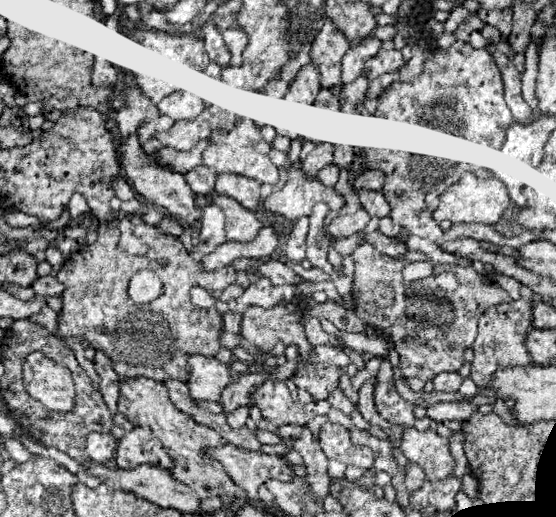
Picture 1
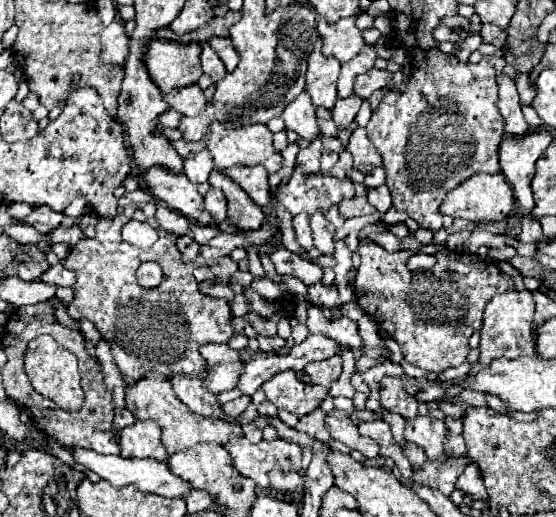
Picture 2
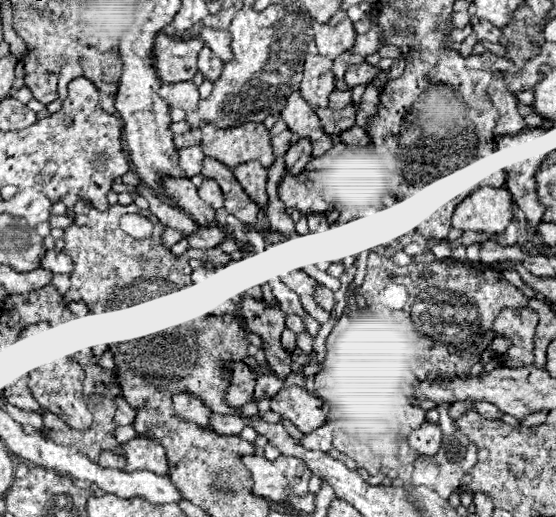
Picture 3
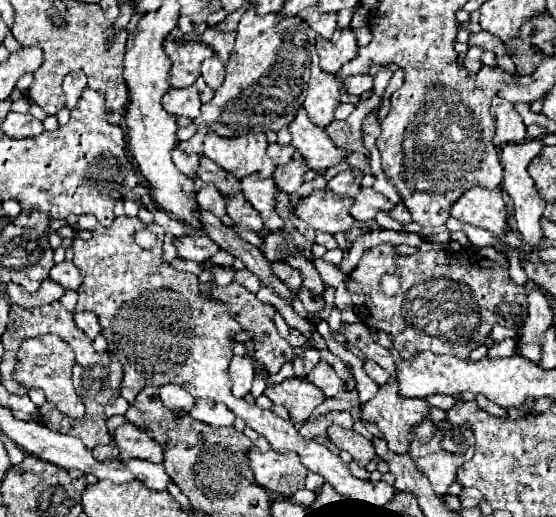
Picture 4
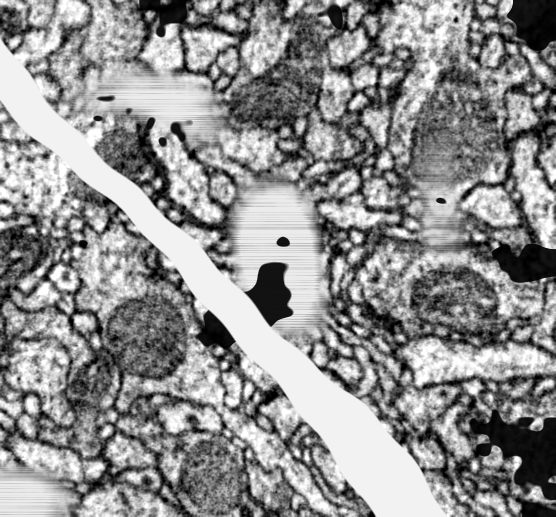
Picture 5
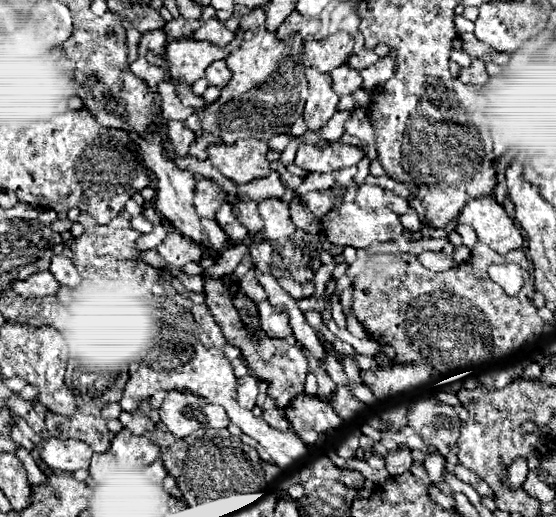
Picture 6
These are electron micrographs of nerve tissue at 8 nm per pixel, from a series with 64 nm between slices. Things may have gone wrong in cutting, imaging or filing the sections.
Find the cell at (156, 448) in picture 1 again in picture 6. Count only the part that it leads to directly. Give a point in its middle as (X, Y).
(132, 453)

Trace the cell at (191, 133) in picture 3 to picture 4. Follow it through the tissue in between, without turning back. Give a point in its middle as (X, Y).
(196, 145)

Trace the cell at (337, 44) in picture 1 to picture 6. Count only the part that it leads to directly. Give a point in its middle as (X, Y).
(322, 101)

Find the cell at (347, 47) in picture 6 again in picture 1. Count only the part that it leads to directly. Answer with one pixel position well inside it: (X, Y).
(354, 19)

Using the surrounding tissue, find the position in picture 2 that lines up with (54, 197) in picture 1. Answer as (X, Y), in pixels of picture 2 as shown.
(57, 189)

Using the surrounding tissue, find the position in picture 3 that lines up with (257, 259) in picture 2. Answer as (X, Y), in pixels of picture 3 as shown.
(252, 248)

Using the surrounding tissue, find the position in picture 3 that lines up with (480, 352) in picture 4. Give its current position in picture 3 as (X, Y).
(485, 363)

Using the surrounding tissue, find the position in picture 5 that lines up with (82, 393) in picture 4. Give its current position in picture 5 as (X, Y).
(77, 398)

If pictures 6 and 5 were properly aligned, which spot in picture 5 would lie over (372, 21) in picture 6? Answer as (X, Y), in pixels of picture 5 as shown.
(391, 21)

